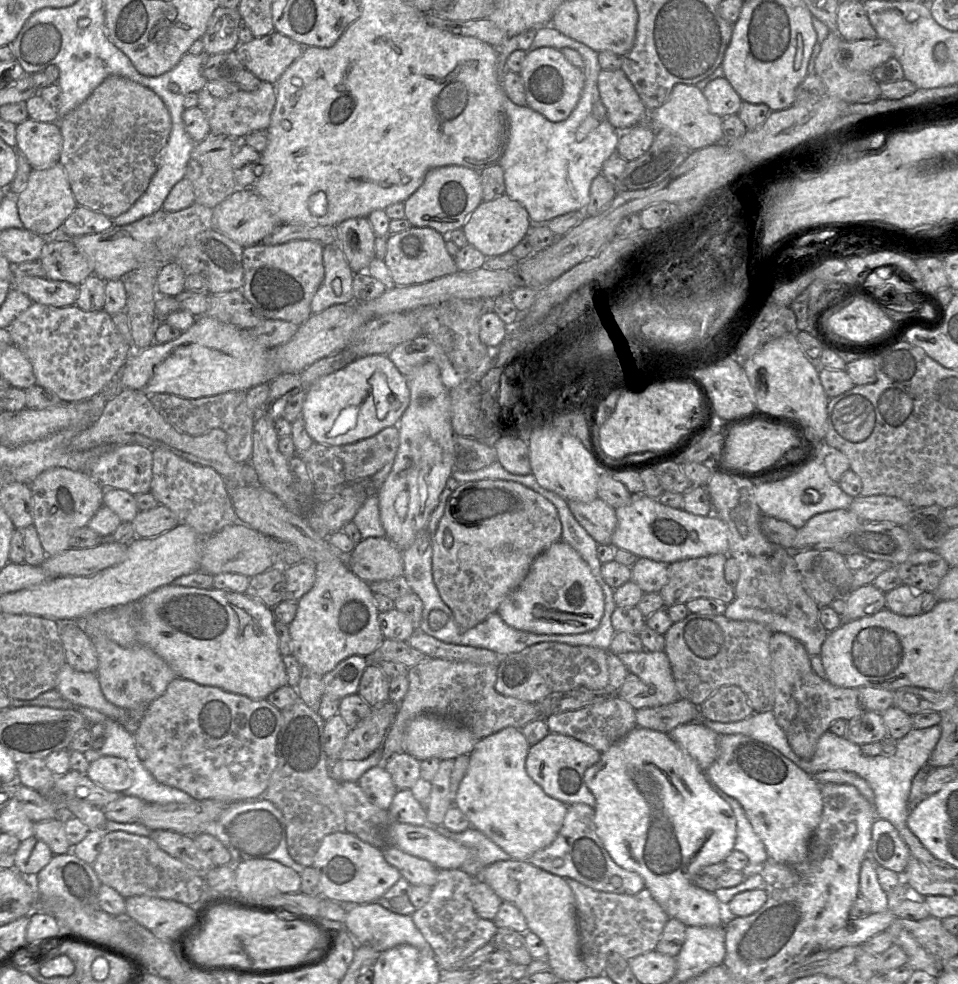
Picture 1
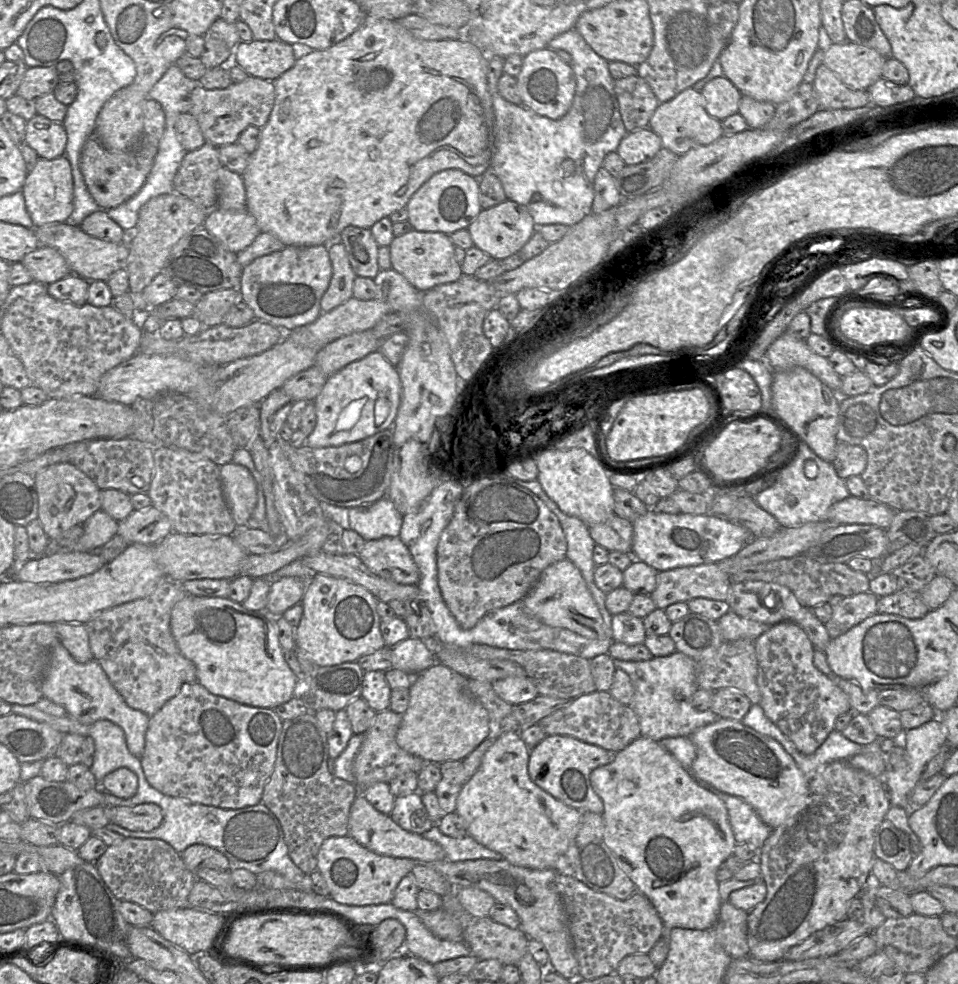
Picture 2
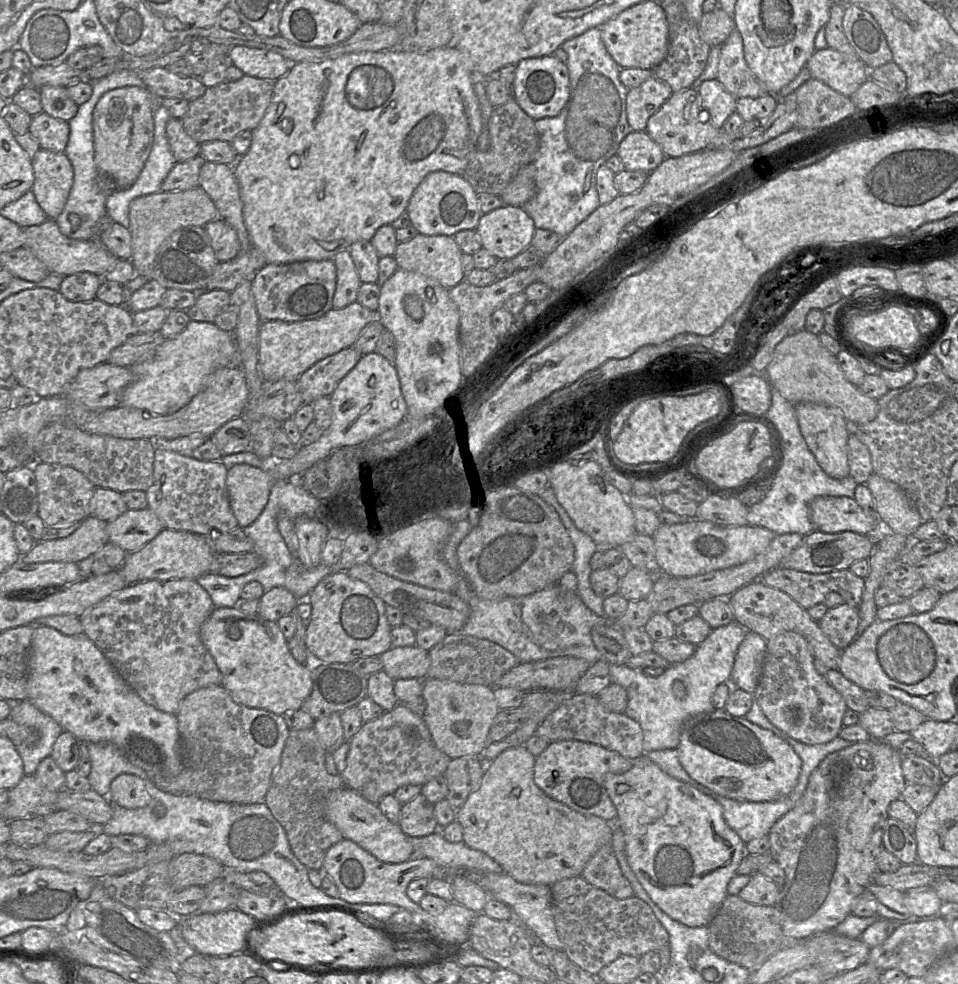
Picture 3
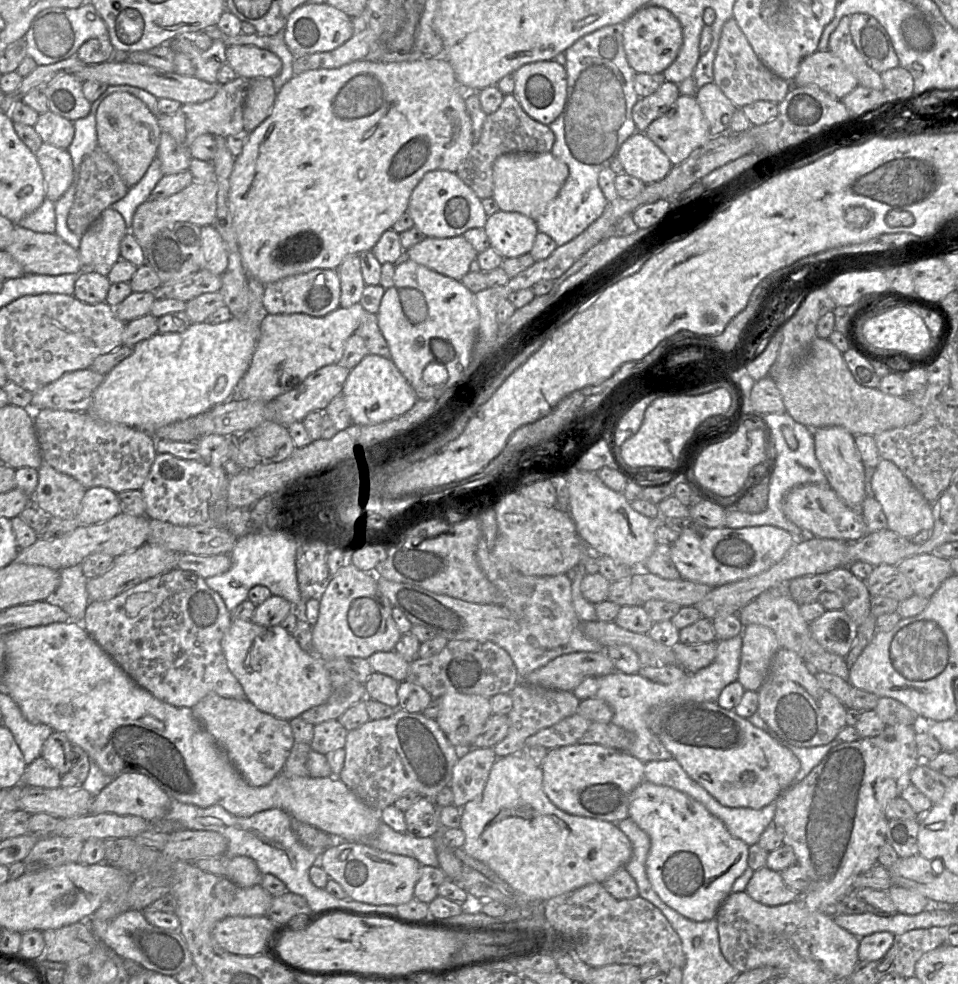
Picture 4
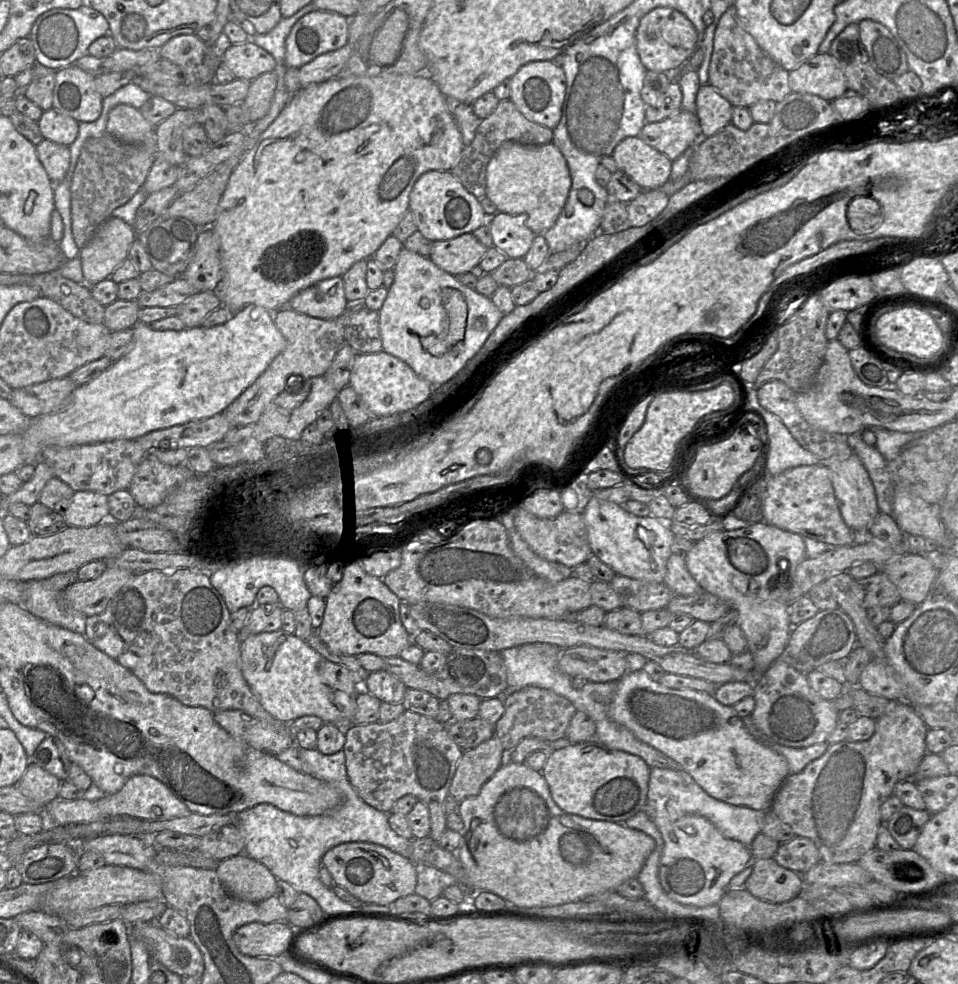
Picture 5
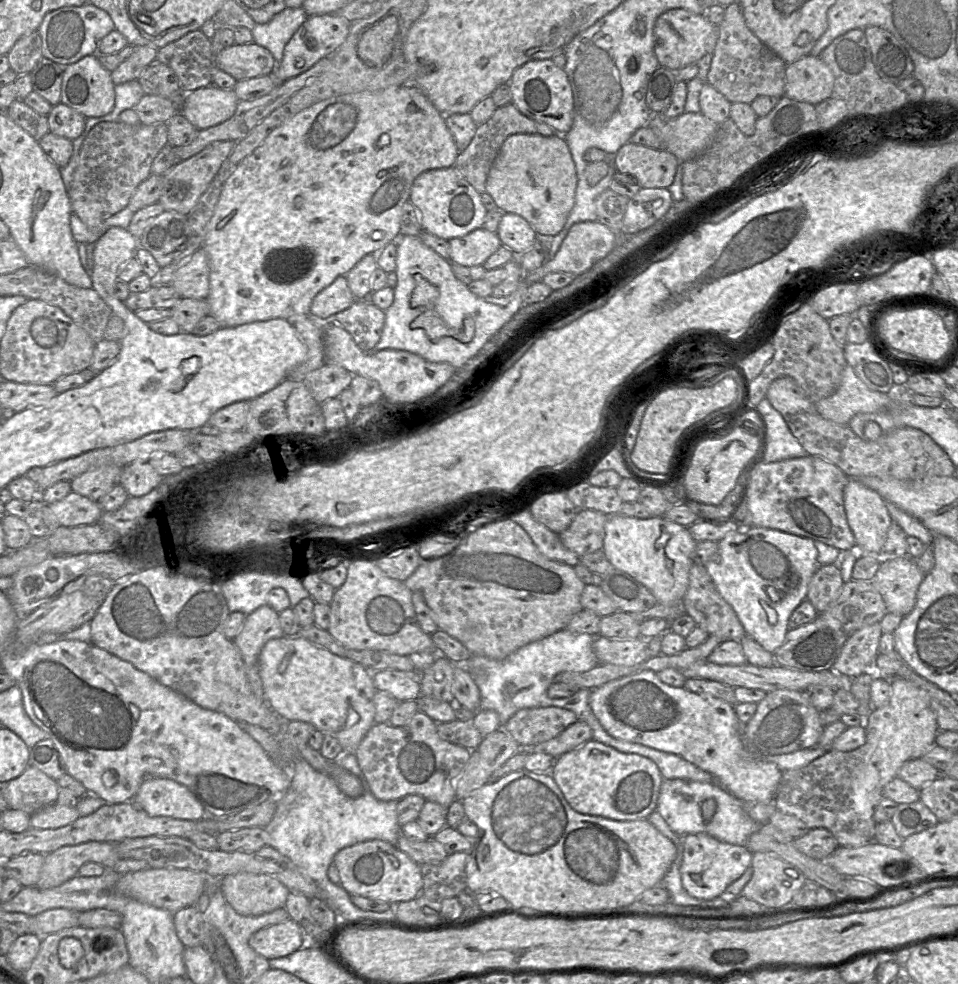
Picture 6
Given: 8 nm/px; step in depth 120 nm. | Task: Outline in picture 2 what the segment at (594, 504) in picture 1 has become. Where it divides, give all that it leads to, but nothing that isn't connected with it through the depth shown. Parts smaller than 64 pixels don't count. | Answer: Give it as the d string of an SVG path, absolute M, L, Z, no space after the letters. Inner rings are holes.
M613 515L605 522L589 525L589 534L595 544L606 550L631 554L633 526L628 520Z

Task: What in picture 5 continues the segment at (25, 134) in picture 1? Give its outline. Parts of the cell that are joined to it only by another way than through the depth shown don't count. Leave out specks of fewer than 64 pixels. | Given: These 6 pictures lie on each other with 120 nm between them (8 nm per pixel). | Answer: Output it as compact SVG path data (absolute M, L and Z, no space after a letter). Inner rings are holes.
M53 108L44 111L37 123L44 139L58 144L69 146L78 135L79 122Z

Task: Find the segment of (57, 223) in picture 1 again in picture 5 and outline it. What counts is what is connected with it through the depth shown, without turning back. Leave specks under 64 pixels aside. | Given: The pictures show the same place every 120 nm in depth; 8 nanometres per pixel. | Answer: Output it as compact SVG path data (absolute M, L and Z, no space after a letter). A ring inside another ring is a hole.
M43 139L36 146L36 153L52 183L60 183L70 166L69 146Z

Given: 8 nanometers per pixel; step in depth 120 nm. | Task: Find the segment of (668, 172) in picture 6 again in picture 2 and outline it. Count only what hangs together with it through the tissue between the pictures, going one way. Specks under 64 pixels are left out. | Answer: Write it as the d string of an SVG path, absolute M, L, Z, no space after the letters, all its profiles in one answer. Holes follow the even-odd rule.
M649 127L628 132L616 152L626 165L635 165L652 159L662 148L660 137Z

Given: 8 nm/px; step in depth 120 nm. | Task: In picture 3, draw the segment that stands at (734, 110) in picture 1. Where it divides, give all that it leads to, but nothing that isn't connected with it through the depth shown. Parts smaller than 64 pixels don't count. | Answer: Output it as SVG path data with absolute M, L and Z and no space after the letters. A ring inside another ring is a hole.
M718 79L704 81L698 89L701 105L708 111L711 124L722 131L724 123L736 112L737 99Z

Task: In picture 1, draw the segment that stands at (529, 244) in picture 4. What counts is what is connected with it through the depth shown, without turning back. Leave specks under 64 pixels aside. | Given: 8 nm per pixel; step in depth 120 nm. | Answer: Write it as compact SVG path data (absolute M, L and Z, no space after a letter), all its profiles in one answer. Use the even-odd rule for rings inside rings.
M503 194L492 201L482 201L468 217L462 231L468 244L488 258L511 252L527 235L530 227L531 220L526 209L519 202Z

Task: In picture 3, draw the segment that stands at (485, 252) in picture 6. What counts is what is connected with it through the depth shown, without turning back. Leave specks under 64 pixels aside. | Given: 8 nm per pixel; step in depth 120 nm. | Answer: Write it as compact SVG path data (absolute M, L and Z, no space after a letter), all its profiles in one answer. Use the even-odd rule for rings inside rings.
M420 233L409 241L398 242L393 255L398 269L416 272L432 278L447 289L456 286L466 278L467 273L462 268L461 256L462 251L452 236L429 236Z

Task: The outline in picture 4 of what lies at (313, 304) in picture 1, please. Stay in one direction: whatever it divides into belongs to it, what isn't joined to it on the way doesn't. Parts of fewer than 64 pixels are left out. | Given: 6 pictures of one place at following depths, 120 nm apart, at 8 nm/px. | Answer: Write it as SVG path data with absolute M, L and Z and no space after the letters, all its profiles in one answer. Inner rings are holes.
M358 254L347 255L336 270L340 280L340 307L359 302L366 284L362 278Z

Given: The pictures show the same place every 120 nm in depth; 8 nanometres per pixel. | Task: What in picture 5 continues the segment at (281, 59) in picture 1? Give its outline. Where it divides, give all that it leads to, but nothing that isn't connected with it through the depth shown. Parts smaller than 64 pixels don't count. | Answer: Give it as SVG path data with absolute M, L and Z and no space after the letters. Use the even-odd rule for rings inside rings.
M251 39L232 44L222 58L224 64L234 74L235 79L252 81L260 75L275 69L275 58L255 44Z

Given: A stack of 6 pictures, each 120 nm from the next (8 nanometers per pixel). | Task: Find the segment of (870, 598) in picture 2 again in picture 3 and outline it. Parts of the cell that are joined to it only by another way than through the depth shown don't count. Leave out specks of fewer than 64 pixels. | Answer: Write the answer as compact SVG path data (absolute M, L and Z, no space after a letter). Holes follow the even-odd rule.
M846 602L829 608L818 624L832 644L842 651L858 636L859 608Z

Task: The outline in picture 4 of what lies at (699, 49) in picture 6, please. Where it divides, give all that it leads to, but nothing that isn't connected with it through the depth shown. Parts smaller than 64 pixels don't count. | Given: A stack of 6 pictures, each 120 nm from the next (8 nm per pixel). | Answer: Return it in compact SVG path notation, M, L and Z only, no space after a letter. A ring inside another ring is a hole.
M644 6L624 22L623 46L627 61L636 73L663 73L676 59L682 43L679 21L663 7Z

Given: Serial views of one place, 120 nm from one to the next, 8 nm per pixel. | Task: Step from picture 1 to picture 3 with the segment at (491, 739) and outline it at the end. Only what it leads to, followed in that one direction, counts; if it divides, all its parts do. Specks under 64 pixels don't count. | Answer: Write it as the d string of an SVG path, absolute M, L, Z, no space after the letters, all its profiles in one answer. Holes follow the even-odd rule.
M523 745L506 749L494 760L486 764L486 770L483 774L479 789L472 792L464 804L456 811L456 821L458 821L462 826L463 842L470 848L487 854L501 866L503 872L511 876L517 882L523 884L545 884L551 886L560 880L581 876L581 873L589 859L599 849L611 844L613 838L613 828L611 823L598 816L581 814L562 804L561 802L558 802L547 796L534 782L535 758L536 757L534 757Z

